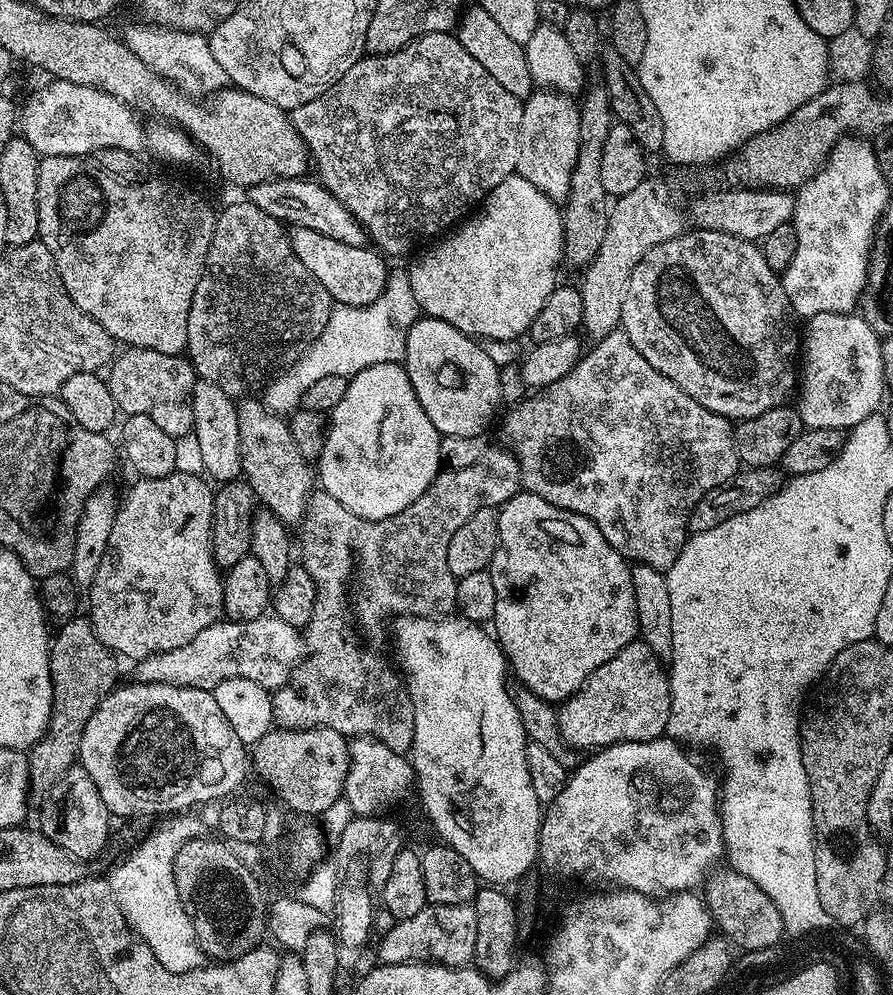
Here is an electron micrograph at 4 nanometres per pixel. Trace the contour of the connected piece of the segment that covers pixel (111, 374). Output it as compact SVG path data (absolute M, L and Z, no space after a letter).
M125 347L123 351L121 356L119 353L111 361L106 372L110 394L114 394L117 409L124 416L146 414L146 418L152 419L171 436L183 438L189 435L194 422L192 395L198 379L191 360L183 355L158 354L145 348Z

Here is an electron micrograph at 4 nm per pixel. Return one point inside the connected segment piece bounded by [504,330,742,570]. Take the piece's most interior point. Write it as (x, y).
(615, 441)

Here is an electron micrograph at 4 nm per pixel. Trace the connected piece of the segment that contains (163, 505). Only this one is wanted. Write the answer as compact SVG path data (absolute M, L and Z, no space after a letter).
M177 470L166 478L140 478L119 501L108 539L108 554L86 592L86 616L92 621L92 633L117 657L139 662L159 652L186 646L194 634L202 634L206 626L224 616L224 578L212 556L214 488L200 476Z

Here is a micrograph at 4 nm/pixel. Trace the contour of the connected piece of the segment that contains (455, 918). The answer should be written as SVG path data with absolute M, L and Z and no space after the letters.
M441 904L424 905L422 910L418 910L418 914L414 914L414 918L406 918L405 920L397 920L393 923L390 931L383 933L379 937L380 945L377 946L376 952L380 955L378 958L380 964L410 964L413 962L431 962L433 964L444 964L448 968L463 968L473 963L472 955L474 954L474 942L478 938L478 918L476 912L472 909L471 904L459 904L458 906L442 906Z

